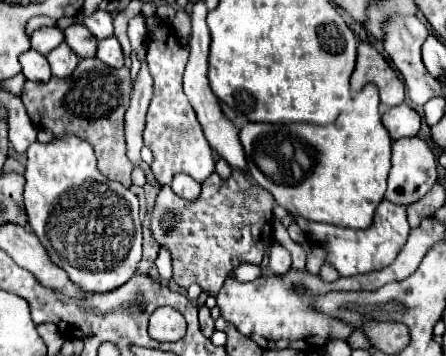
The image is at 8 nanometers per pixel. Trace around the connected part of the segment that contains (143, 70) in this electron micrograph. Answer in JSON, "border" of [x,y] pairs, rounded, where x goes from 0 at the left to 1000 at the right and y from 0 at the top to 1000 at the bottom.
{"border":[[[318,171],[318,188],[314,188],[314,205],[305,216],[305,233],[300,233],[300,261],[296,261],[296,284],[291,284],[291,301],[283,312],[283,402],[287,402],[287,441],[327,480],[327,497],[332,497],[332,514],[336,520],[350,520],[350,508],[341,503],[341,480],[336,480],[336,463],[327,463],[318,447],[314,447],[314,419],[318,419],[318,368],[323,368],[323,323],[332,312],[332,295],[336,295],[336,278],[341,278],[341,211],[332,205],[332,183],[327,171]]]}

